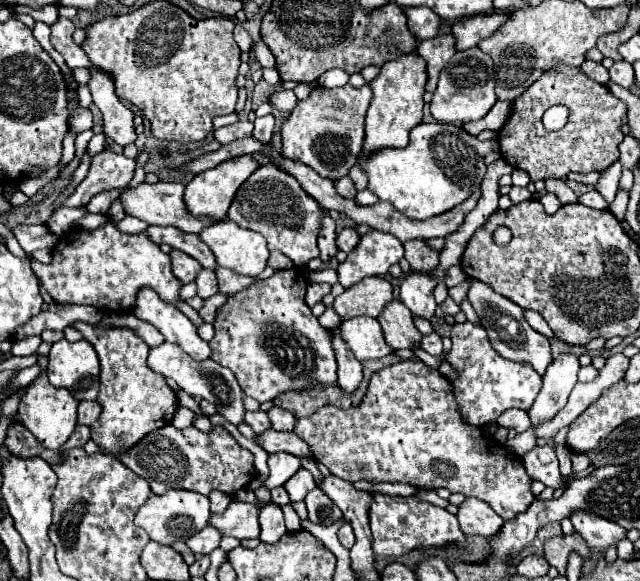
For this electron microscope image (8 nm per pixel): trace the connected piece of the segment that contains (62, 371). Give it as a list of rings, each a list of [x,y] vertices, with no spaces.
[[[54,342],[48,358],[48,380],[52,386],[68,388],[76,400],[96,400],[100,364],[90,342]]]

